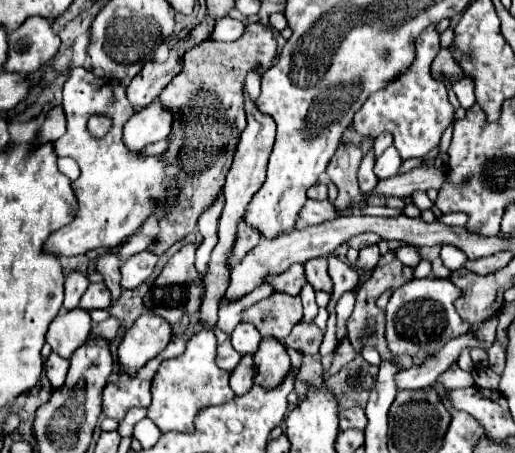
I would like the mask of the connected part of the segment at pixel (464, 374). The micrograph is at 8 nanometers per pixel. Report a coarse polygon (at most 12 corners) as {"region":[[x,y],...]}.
{"region":[[458,365],[450,367],[438,381],[446,389],[474,385],[472,375]]}

